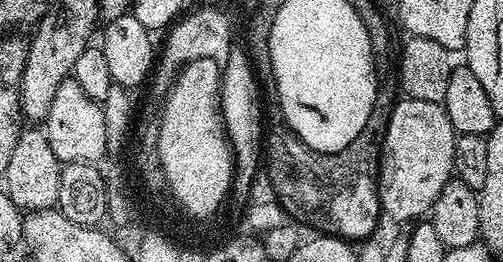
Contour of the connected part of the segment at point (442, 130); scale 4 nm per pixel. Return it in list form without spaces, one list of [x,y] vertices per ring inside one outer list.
[[[406,97],[393,103],[377,171],[376,190],[386,219],[412,223],[424,219],[432,211],[439,192],[454,177],[456,139],[457,134],[442,103]]]

